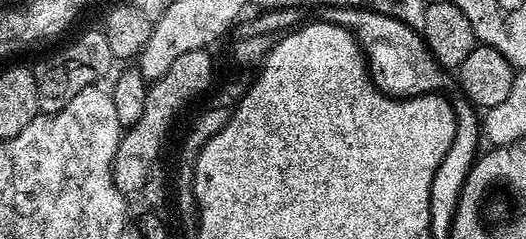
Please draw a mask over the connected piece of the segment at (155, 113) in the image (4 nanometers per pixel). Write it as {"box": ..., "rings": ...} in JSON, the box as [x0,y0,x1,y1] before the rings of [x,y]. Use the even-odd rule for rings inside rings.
{"box":[114,49,214,194],"rings":[[[197,49],[180,55],[180,59],[176,59],[172,67],[168,67],[166,74],[147,88],[144,115],[140,115],[140,119],[136,119],[136,123],[123,132],[114,156],[114,185],[122,193],[141,194],[151,168],[159,164],[160,157],[158,156],[162,153],[162,144],[170,133],[170,124],[173,123],[174,116],[193,97],[200,96],[202,92],[205,94],[211,88],[210,80],[214,77],[214,61],[208,54],[206,49]]]}

